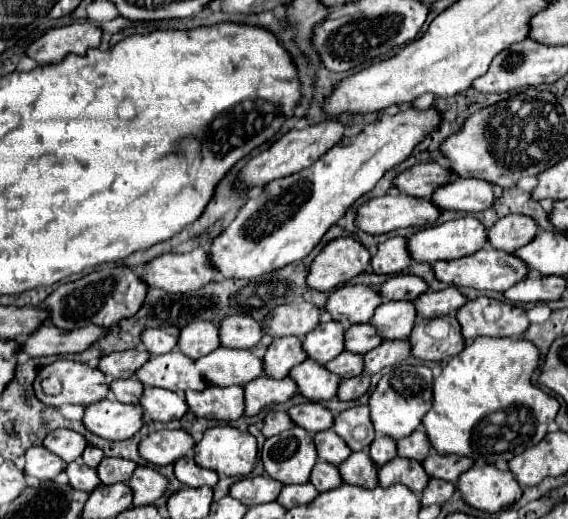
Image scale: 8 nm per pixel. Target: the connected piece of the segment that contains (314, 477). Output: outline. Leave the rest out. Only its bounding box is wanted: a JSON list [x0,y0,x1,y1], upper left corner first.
[309,461,343,493]

